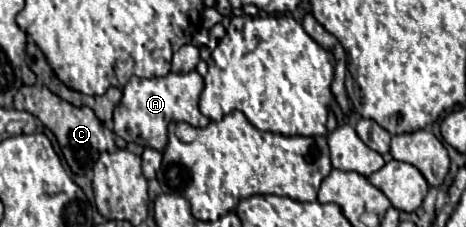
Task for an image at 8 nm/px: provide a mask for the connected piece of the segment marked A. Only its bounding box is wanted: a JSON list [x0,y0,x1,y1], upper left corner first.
[114,70,208,152]

